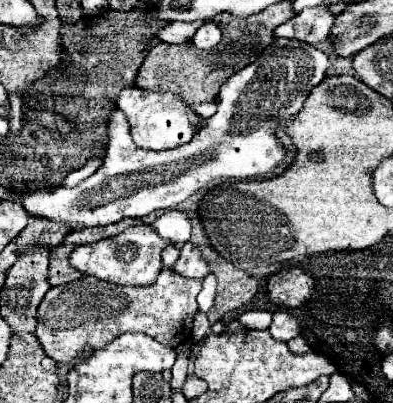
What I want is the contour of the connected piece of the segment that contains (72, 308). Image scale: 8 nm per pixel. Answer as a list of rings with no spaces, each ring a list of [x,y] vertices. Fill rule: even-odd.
[[[161,269],[159,279],[147,287],[121,287],[83,275],[79,281],[51,287],[37,309],[37,339],[45,353],[59,361],[75,361],[79,355],[107,347],[123,333],[145,333],[155,341],[175,349],[191,339],[193,319],[197,315],[199,279],[183,277],[171,269]]]

